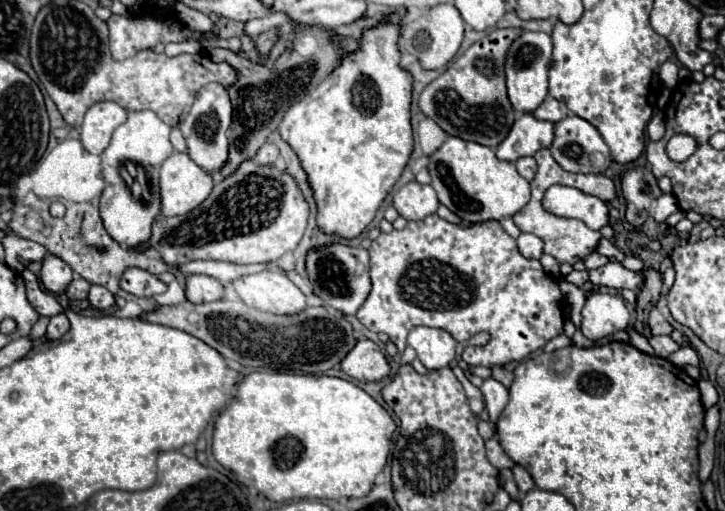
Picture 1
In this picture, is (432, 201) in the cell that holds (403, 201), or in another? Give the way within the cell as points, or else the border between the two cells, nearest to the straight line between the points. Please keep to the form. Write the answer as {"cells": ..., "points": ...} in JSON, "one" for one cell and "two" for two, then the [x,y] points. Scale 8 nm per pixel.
{"cells":"one","points":[[404,198],[418,207]]}

